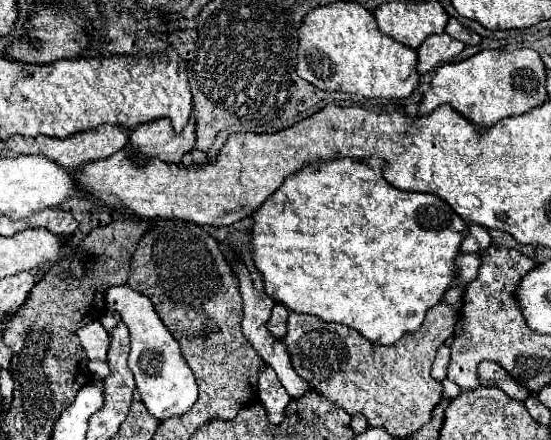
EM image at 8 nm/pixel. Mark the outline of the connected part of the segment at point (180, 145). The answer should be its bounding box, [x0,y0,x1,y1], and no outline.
[127,119,195,165]

